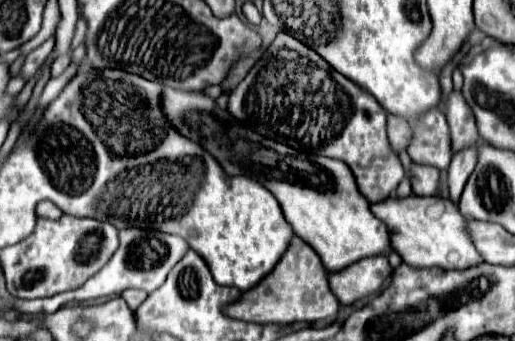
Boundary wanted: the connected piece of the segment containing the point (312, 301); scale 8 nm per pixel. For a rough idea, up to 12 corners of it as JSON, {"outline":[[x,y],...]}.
{"outline":[[293,235],[259,285],[225,309],[251,323],[335,317],[341,303]]}

